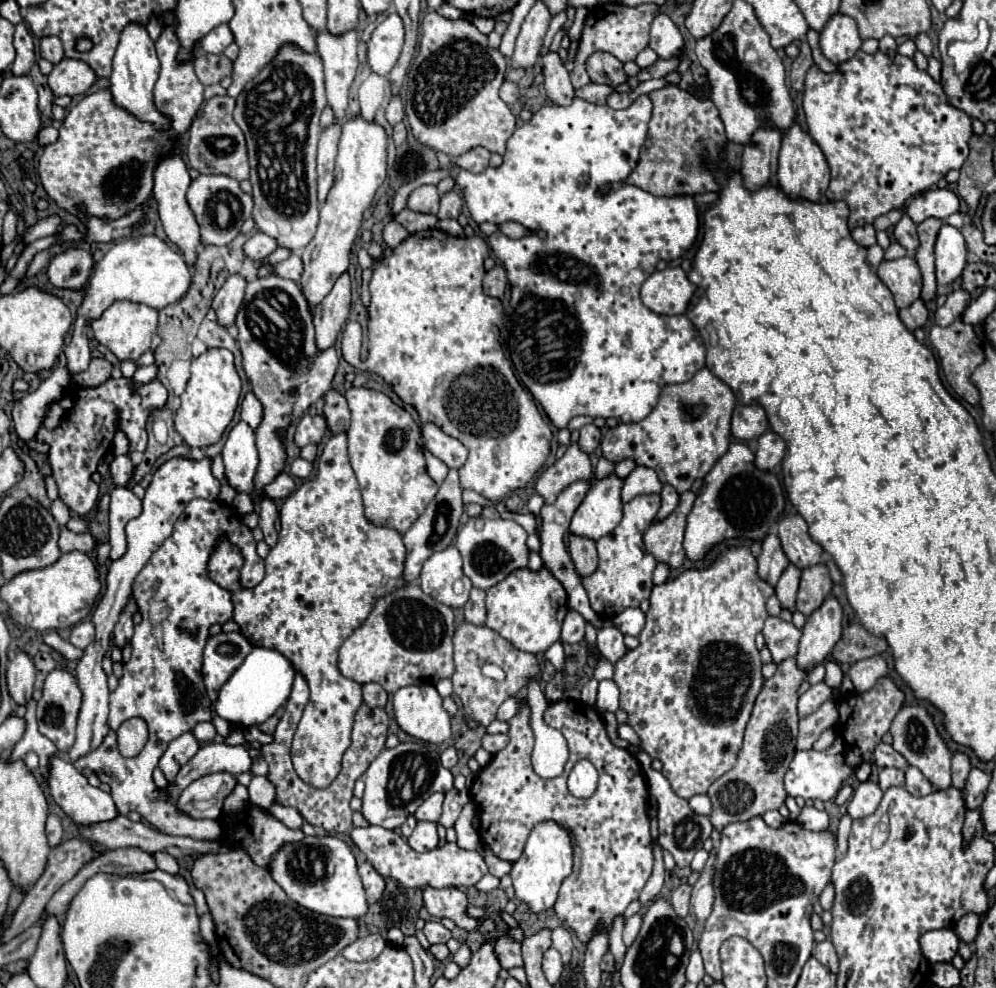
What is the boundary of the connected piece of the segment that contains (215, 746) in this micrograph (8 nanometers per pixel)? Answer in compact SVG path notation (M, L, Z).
M217 741L205 743L197 751L197 755L191 757L189 763L181 767L177 777L171 783L167 783L167 787L163 791L169 799L175 801L189 783L193 783L195 779L199 779L203 775L225 771L225 773L231 773L233 777L237 777L239 773L245 773L249 769L251 769L251 757L245 747L241 747L241 745L231 747L225 743L217 743Z

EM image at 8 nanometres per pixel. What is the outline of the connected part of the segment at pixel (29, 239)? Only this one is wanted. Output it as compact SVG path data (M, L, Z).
M57 215L37 221L33 227L29 227L29 229L21 235L23 245L29 245L29 243L33 243L33 241L37 241L37 239L41 239L41 237L53 235L55 229L57 229L57 225L59 225L59 217L57 217Z

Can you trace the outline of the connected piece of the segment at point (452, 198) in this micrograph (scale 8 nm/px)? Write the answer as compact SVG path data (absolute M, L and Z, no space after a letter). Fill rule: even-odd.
M455 191L441 195L441 209L437 213L437 219L457 219L461 215L461 205L463 199Z

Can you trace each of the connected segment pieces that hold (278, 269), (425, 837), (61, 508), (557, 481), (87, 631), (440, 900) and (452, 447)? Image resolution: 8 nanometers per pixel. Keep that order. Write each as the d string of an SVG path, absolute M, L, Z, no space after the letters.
M291 255L289 259L277 263L277 265L267 265L267 267L261 267L259 269L259 275L267 275L267 273L277 273L285 279L291 279L291 281L299 281L301 275L303 275L303 263L301 263L301 257L299 255Z
M419 821L409 837L409 845L419 853L437 847L437 843L439 843L437 823L429 823L429 821Z
M61 499L53 501L53 505L51 505L51 513L53 513L55 521L57 521L61 527L65 527L67 521L71 519L71 511L69 511L69 507L67 507Z
M571 443L561 459L553 467L547 467L545 473L537 479L535 491L545 499L545 503L555 503L557 495L575 481L591 479L591 461L589 455L579 449L577 443Z
M81 621L81 623L77 623L77 625L73 627L73 631L71 631L71 637L69 637L69 641L71 641L75 647L79 647L79 649L85 649L87 645L91 645L93 639L95 639L95 627L93 627L91 621Z
M427 887L423 891L425 907L429 915L433 917L449 917L457 927L465 931L477 931L477 933L491 933L495 929L493 919L473 919L467 915L467 897L457 887L445 887L445 889L433 889Z
M425 423L423 425L423 439L427 449L439 457L447 467L459 469L467 461L467 449L461 441L455 437L443 433L435 423Z

